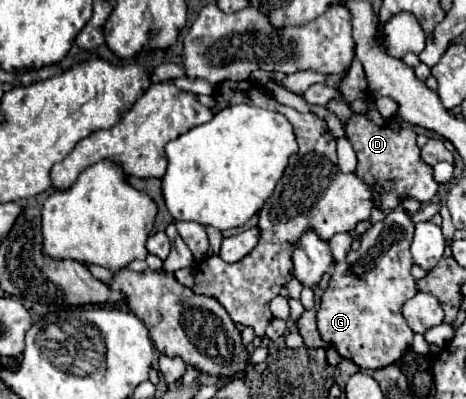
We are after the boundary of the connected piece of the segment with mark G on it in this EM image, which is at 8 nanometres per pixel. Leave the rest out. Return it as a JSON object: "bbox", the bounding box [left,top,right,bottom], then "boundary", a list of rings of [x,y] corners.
{"bbox":[316,208,418,370],"boundary":[[[404,208],[390,210],[384,220],[376,222],[366,234],[362,234],[360,250],[348,252],[344,262],[334,264],[334,272],[330,274],[328,288],[322,294],[322,302],[316,312],[316,324],[318,324],[320,336],[342,358],[352,360],[362,370],[378,370],[398,362],[402,354],[408,350],[408,346],[412,344],[414,332],[408,328],[402,316],[404,302],[418,294],[416,278],[410,274],[410,268],[414,266],[412,254],[410,254],[412,238],[414,238],[414,222],[410,220],[410,214]]]}

